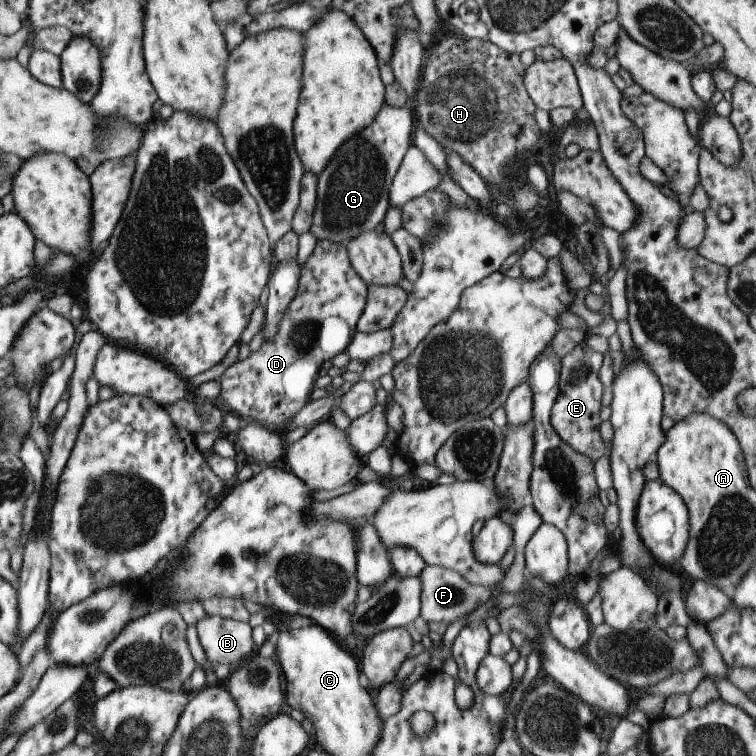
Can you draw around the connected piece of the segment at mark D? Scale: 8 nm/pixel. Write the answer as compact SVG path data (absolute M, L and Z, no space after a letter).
M320 240L306 264L301 266L298 293L284 310L277 332L246 360L232 364L218 379L220 397L240 414L241 420L258 421L268 429L282 431L311 401L324 362L345 352L364 313L367 285L353 270L344 244Z

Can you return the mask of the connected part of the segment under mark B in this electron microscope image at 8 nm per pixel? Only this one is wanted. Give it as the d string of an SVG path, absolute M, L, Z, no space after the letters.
M208 615L195 626L206 657L212 664L237 667L254 650L253 629L246 622Z

